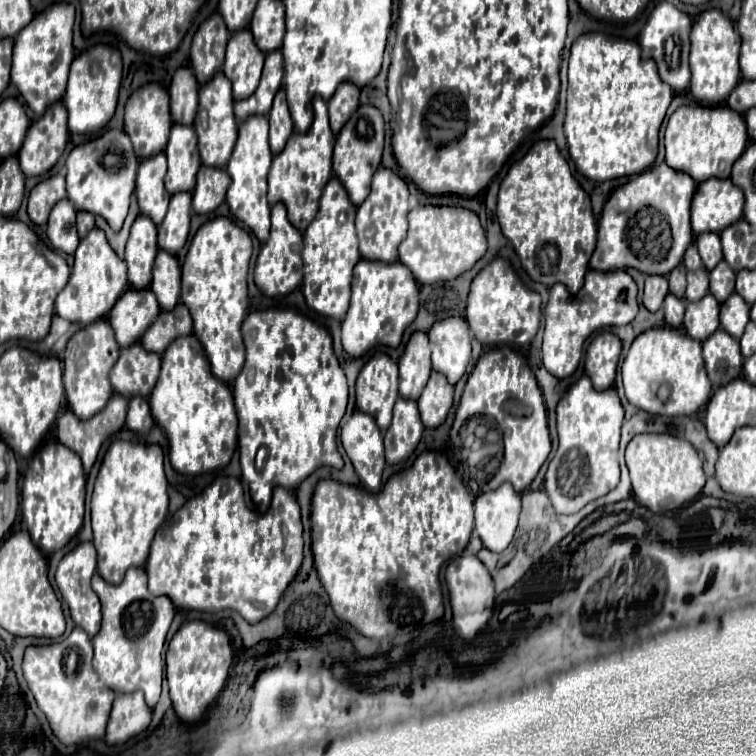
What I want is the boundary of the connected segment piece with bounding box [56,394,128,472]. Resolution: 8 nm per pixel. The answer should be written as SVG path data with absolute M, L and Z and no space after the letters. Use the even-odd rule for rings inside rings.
M112 394L112 398L108 400L106 408L102 412L98 412L96 416L92 416L90 420L80 420L72 410L66 410L60 418L58 418L58 440L68 446L72 452L76 452L82 458L84 464L84 472L90 472L92 464L98 458L100 446L106 438L110 438L112 434L116 434L122 426L124 426L124 418L126 418L126 410L128 410L128 398L122 394Z

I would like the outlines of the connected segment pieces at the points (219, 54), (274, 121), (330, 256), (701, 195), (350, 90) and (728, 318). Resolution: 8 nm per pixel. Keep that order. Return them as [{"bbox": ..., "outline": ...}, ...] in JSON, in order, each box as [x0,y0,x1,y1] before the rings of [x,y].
[{"bbox":[190,12,230,84],"outline":[[[218,12],[198,26],[190,46],[190,66],[200,84],[208,82],[224,64],[224,46],[228,44],[228,38],[230,30],[224,26]]]},{"bbox":[268,88,294,154],"outline":[[[280,88],[276,92],[272,110],[268,112],[268,118],[270,118],[270,148],[272,148],[274,154],[278,154],[284,148],[286,140],[290,138],[290,134],[294,132],[294,122],[290,118],[284,88]]]},{"bbox":[302,176,360,320],"outline":[[[332,176],[322,190],[320,210],[304,232],[302,292],[310,308],[314,308],[322,316],[330,316],[336,320],[342,320],[348,312],[352,268],[360,260],[358,238],[354,232],[354,218],[356,218],[356,206],[350,202],[348,192],[340,184],[340,180]]]},{"bbox":[690,178,744,234],"outline":[[[710,178],[700,182],[690,208],[694,234],[724,230],[724,226],[740,220],[742,206],[744,194],[730,178]]]},{"bbox":[328,82,360,134],"outline":[[[342,82],[334,96],[328,100],[328,110],[330,110],[330,126],[332,132],[338,134],[340,128],[344,126],[344,122],[348,122],[348,118],[352,116],[352,110],[356,110],[356,106],[360,98],[360,88],[352,82]]]},{"bbox":[720,292,750,338],"outline":[[[732,292],[730,298],[720,304],[720,326],[734,338],[740,338],[740,334],[744,334],[744,326],[750,320],[748,314],[750,304],[740,294]]]}]

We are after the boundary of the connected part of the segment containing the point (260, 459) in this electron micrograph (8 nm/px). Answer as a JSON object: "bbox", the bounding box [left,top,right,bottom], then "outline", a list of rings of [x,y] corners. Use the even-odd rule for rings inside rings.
{"bbox":[234,308,348,512],"outline":[[[268,308],[268,310],[256,310],[256,312],[250,312],[246,316],[246,320],[242,322],[242,338],[244,338],[244,346],[246,346],[246,362],[244,362],[244,368],[242,372],[238,374],[236,382],[234,382],[234,402],[236,402],[236,412],[238,412],[238,420],[240,420],[240,426],[238,426],[238,452],[240,452],[240,468],[242,468],[242,484],[248,488],[248,494],[250,494],[250,508],[256,510],[256,512],[264,512],[268,510],[268,504],[270,504],[270,496],[272,496],[272,490],[276,486],[284,486],[288,490],[294,490],[304,478],[308,478],[316,468],[320,466],[332,466],[332,468],[342,468],[344,466],[344,460],[338,452],[338,444],[336,444],[336,432],[338,432],[338,426],[340,426],[340,420],[346,412],[346,404],[348,404],[348,384],[346,384],[346,376],[334,356],[334,350],[332,350],[332,338],[328,334],[326,328],[314,324],[312,320],[304,318],[302,314],[294,312],[294,310],[276,310],[276,308]]]}

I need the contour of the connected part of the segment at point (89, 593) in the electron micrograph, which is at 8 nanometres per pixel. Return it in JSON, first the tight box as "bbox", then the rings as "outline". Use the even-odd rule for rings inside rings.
{"bbox":[56,542,102,636],"outline":[[[82,542],[74,550],[70,550],[60,560],[58,570],[56,570],[56,584],[60,588],[62,598],[70,606],[72,620],[76,622],[76,626],[84,628],[90,636],[96,634],[96,630],[100,628],[100,618],[102,618],[102,614],[100,614],[100,598],[90,586],[90,578],[92,578],[94,570],[96,570],[96,550],[94,550],[92,542]]]}

